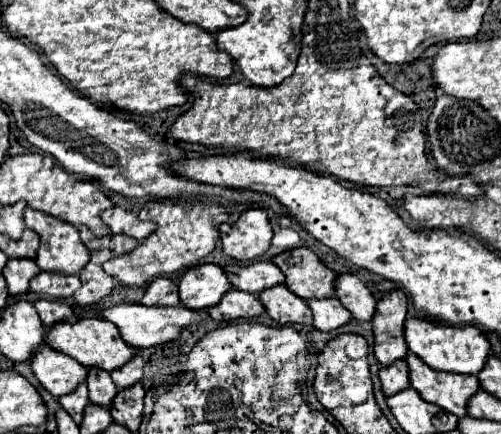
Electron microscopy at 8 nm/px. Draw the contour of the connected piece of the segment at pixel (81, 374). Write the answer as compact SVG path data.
M42 343L32 355L32 371L38 377L40 385L54 397L68 395L88 379L86 367L76 363L76 359L72 359L70 355L48 347L46 343Z

